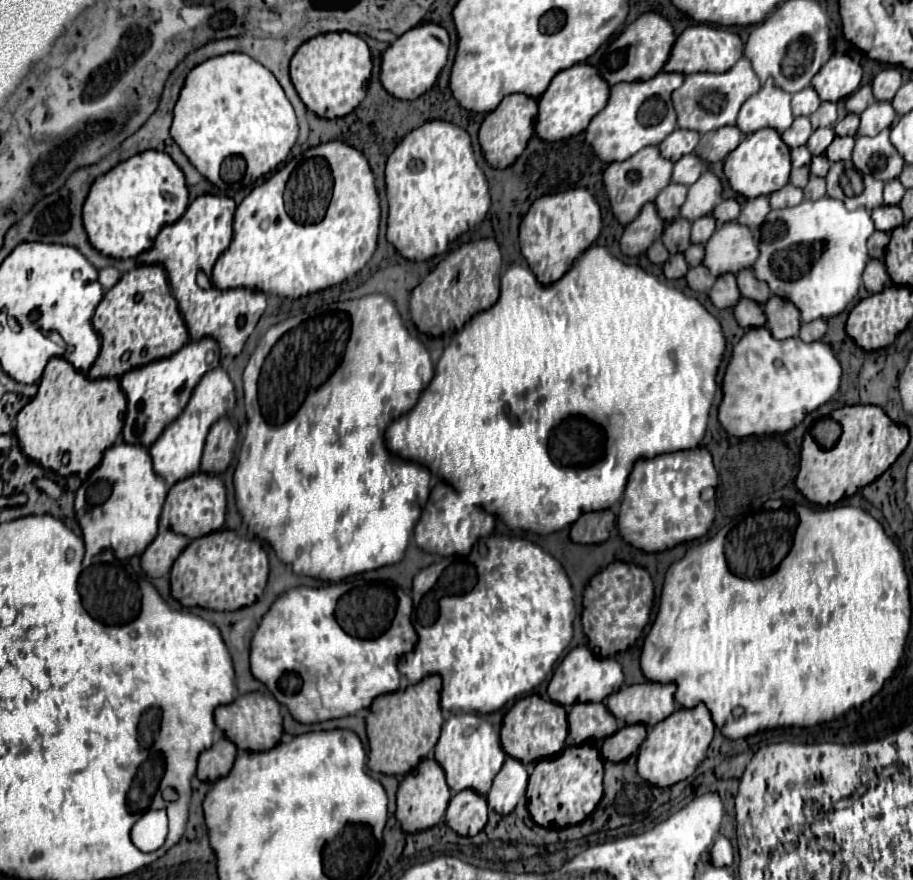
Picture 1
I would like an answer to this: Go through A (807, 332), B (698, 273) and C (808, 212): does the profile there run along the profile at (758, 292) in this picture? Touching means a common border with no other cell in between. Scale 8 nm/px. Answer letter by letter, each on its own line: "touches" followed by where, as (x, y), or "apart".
A: apart
B: apart
C: touches (761, 280)

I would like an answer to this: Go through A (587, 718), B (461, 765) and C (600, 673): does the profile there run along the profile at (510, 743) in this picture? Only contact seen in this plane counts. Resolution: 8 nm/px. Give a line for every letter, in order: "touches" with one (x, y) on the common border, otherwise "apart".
A: touches (567, 725)
B: touches (500, 742)
C: touches (557, 703)

